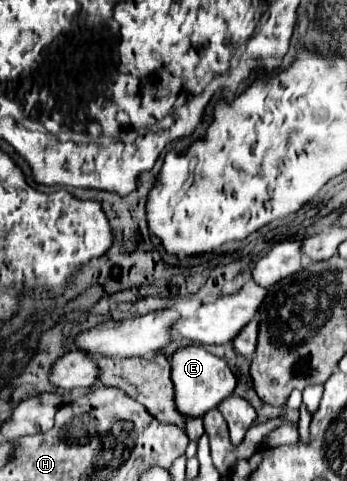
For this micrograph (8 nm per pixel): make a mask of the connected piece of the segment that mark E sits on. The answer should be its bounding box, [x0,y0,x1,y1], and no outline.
[172,345,236,417]

